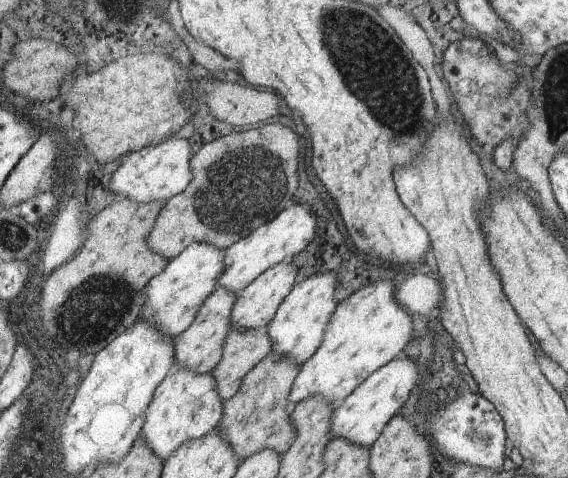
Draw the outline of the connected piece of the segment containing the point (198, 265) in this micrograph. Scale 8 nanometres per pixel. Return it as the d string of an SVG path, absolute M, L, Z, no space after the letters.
M209 242L191 244L179 257L170 260L163 273L155 276L146 287L148 300L141 319L152 323L162 334L176 339L194 324L203 304L218 288L226 264L225 248Z

